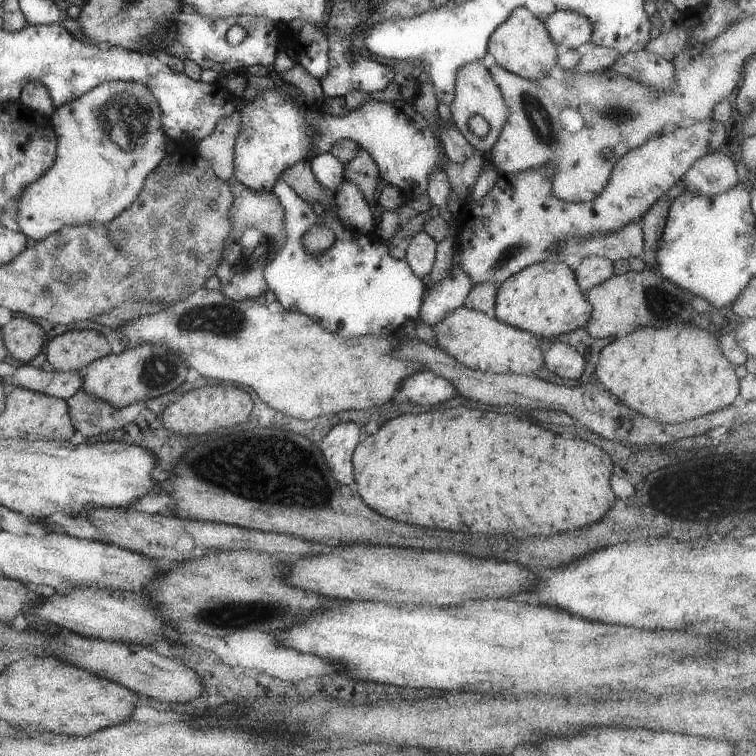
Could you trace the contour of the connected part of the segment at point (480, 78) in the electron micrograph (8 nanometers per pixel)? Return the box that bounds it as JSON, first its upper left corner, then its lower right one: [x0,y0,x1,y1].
[449,63,508,155]

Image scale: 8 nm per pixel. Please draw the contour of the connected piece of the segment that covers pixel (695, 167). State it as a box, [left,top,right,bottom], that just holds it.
[680,152,738,196]

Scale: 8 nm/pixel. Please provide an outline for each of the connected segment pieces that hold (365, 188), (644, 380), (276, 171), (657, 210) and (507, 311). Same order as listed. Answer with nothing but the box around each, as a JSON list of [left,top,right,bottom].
[[342,147,384,223],[594,324,739,423],[233,86,314,193],[639,195,670,270],[494,261,591,338]]

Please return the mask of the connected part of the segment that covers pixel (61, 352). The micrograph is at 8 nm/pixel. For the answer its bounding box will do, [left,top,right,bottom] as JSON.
[45,329,110,372]

